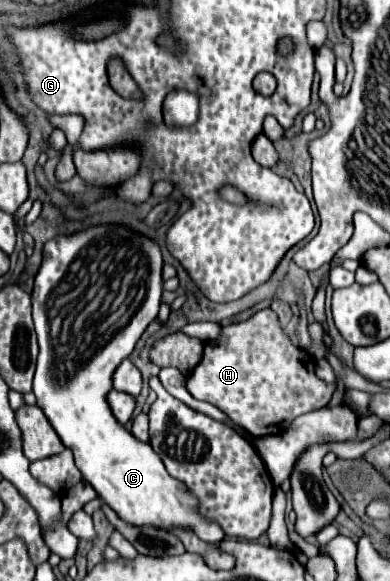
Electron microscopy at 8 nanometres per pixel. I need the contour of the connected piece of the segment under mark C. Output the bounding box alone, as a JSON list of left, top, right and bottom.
[32,225,224,543]

